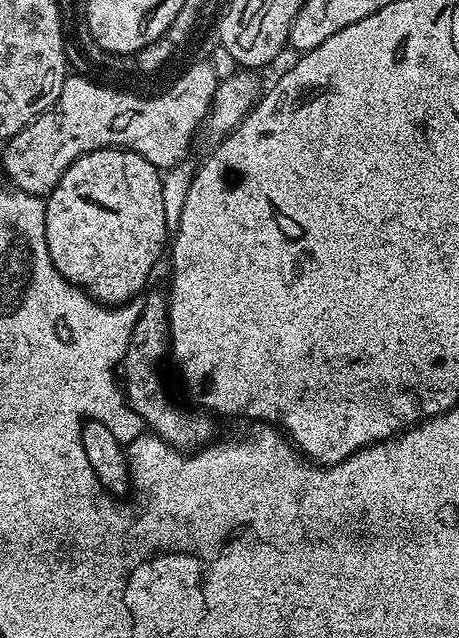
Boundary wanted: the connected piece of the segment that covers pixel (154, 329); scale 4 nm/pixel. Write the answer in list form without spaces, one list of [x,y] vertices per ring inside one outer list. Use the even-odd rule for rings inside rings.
[[[151,295],[142,300],[137,325],[133,329],[133,337],[129,341],[129,349],[121,364],[121,386],[126,394],[127,402],[142,417],[144,424],[154,434],[159,435],[171,447],[182,452],[194,452],[208,446],[212,442],[210,414],[202,410],[190,411],[179,403],[174,403],[163,388],[163,379],[159,376],[159,362],[169,355],[169,328],[167,325],[168,296]]]

